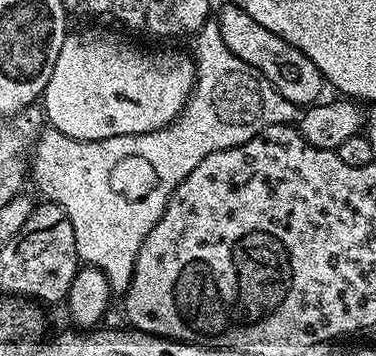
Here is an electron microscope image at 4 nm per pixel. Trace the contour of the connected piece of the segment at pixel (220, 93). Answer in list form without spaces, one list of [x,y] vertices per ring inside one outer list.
[[[216,19],[206,20],[201,31],[196,33],[197,80],[193,83],[193,92],[185,103],[185,108],[166,128],[160,128],[147,134],[134,136],[116,136],[97,140],[97,152],[85,152],[83,160],[75,160],[75,166],[69,166],[69,172],[57,168],[55,172],[47,172],[47,178],[39,178],[36,191],[46,201],[60,206],[71,218],[71,230],[75,232],[75,250],[77,259],[82,265],[97,268],[107,278],[110,293],[114,297],[124,297],[131,286],[132,274],[136,259],[144,239],[163,214],[171,194],[207,158],[207,154],[215,154],[219,150],[227,150],[231,146],[239,146],[251,138],[255,138],[267,126],[272,124],[293,124],[298,119],[298,105],[287,102],[255,66],[247,66],[243,58],[235,58],[227,46],[223,46],[223,34],[219,34]]]

